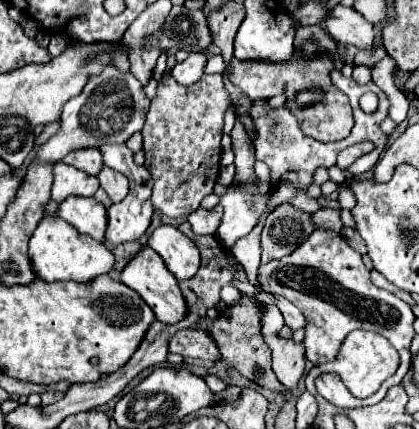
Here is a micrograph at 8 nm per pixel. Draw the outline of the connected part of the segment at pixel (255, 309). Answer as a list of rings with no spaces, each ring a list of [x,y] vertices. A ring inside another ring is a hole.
[[[242,295],[242,299],[236,301],[234,305],[226,307],[216,321],[210,321],[208,317],[204,317],[194,327],[202,325],[202,329],[206,329],[212,335],[212,339],[216,341],[216,345],[222,353],[222,359],[228,363],[228,367],[238,369],[246,379],[252,379],[254,383],[258,383],[264,389],[284,391],[284,385],[276,379],[276,375],[272,371],[270,347],[266,345],[266,341],[260,333],[260,313],[262,313],[262,307],[254,299]]]

